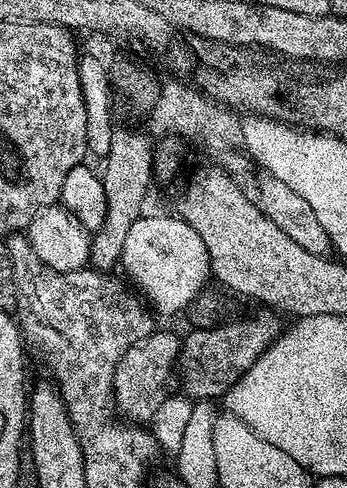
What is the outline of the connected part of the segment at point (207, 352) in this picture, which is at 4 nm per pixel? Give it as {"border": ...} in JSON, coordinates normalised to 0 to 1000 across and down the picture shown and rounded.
{"border":[[[680,656],[671,664],[634,660],[617,672],[568,672],[545,682],[542,691],[533,686],[522,695],[519,732],[507,736],[504,760],[513,764],[513,779],[519,770],[516,801],[556,822],[620,822],[625,816],[643,816],[680,789],[686,775],[697,775],[697,766],[709,766],[709,758],[720,758],[720,750],[744,742],[744,734],[795,695],[801,670],[795,672],[784,656]]]}

